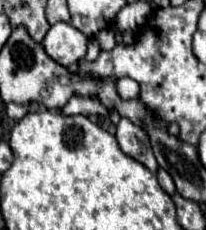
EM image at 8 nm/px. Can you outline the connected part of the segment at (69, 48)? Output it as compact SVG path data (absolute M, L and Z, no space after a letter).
M57 22L49 28L43 40L45 52L61 66L79 62L87 52L87 38L67 22Z

